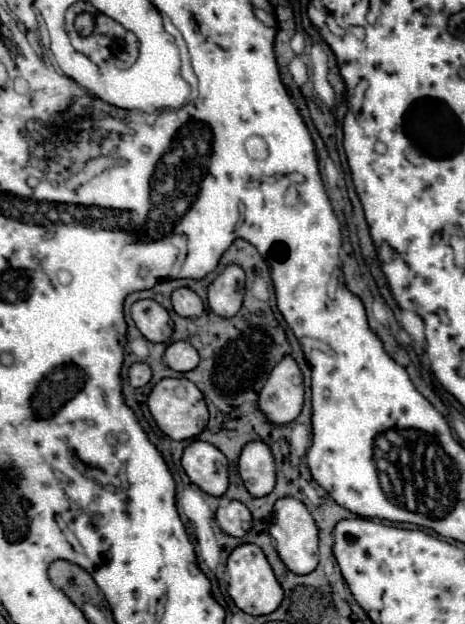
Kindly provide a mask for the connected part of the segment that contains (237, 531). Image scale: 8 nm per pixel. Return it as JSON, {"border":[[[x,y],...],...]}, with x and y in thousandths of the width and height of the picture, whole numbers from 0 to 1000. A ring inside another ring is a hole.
{"border":[[[501,801],[492,804],[488,811],[471,811],[467,814],[467,824],[462,824],[462,833],[471,840],[471,846],[492,856],[492,859],[527,859],[540,846],[540,824],[531,817],[527,808]]]}

